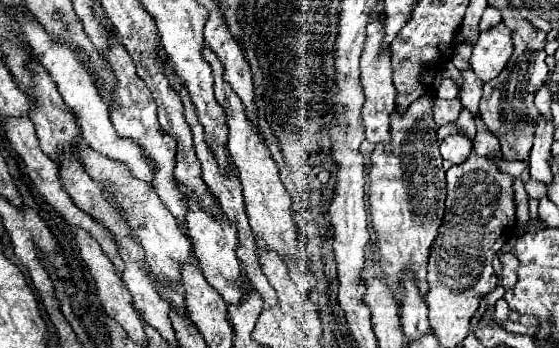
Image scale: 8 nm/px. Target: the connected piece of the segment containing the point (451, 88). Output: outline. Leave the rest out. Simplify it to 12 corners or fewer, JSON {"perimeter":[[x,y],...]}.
{"perimeter":[[444,77],[436,96],[454,99],[458,95],[456,83]]}

